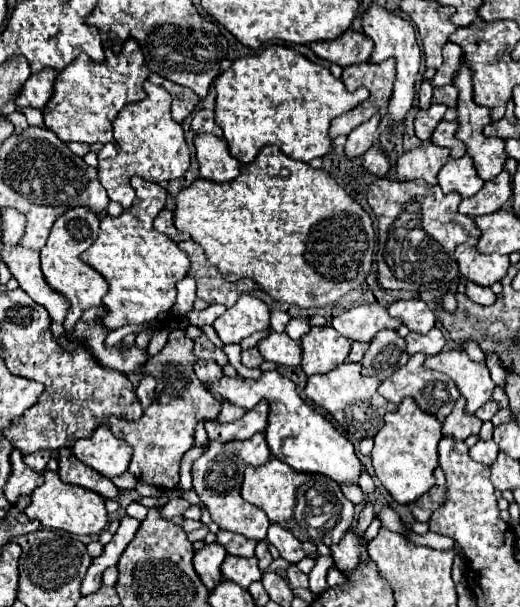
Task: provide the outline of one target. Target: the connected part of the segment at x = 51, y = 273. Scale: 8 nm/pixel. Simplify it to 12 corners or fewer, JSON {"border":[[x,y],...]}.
{"border":[[85,206],[55,220],[41,270],[71,304],[65,332],[109,284],[81,260],[99,232]]}

